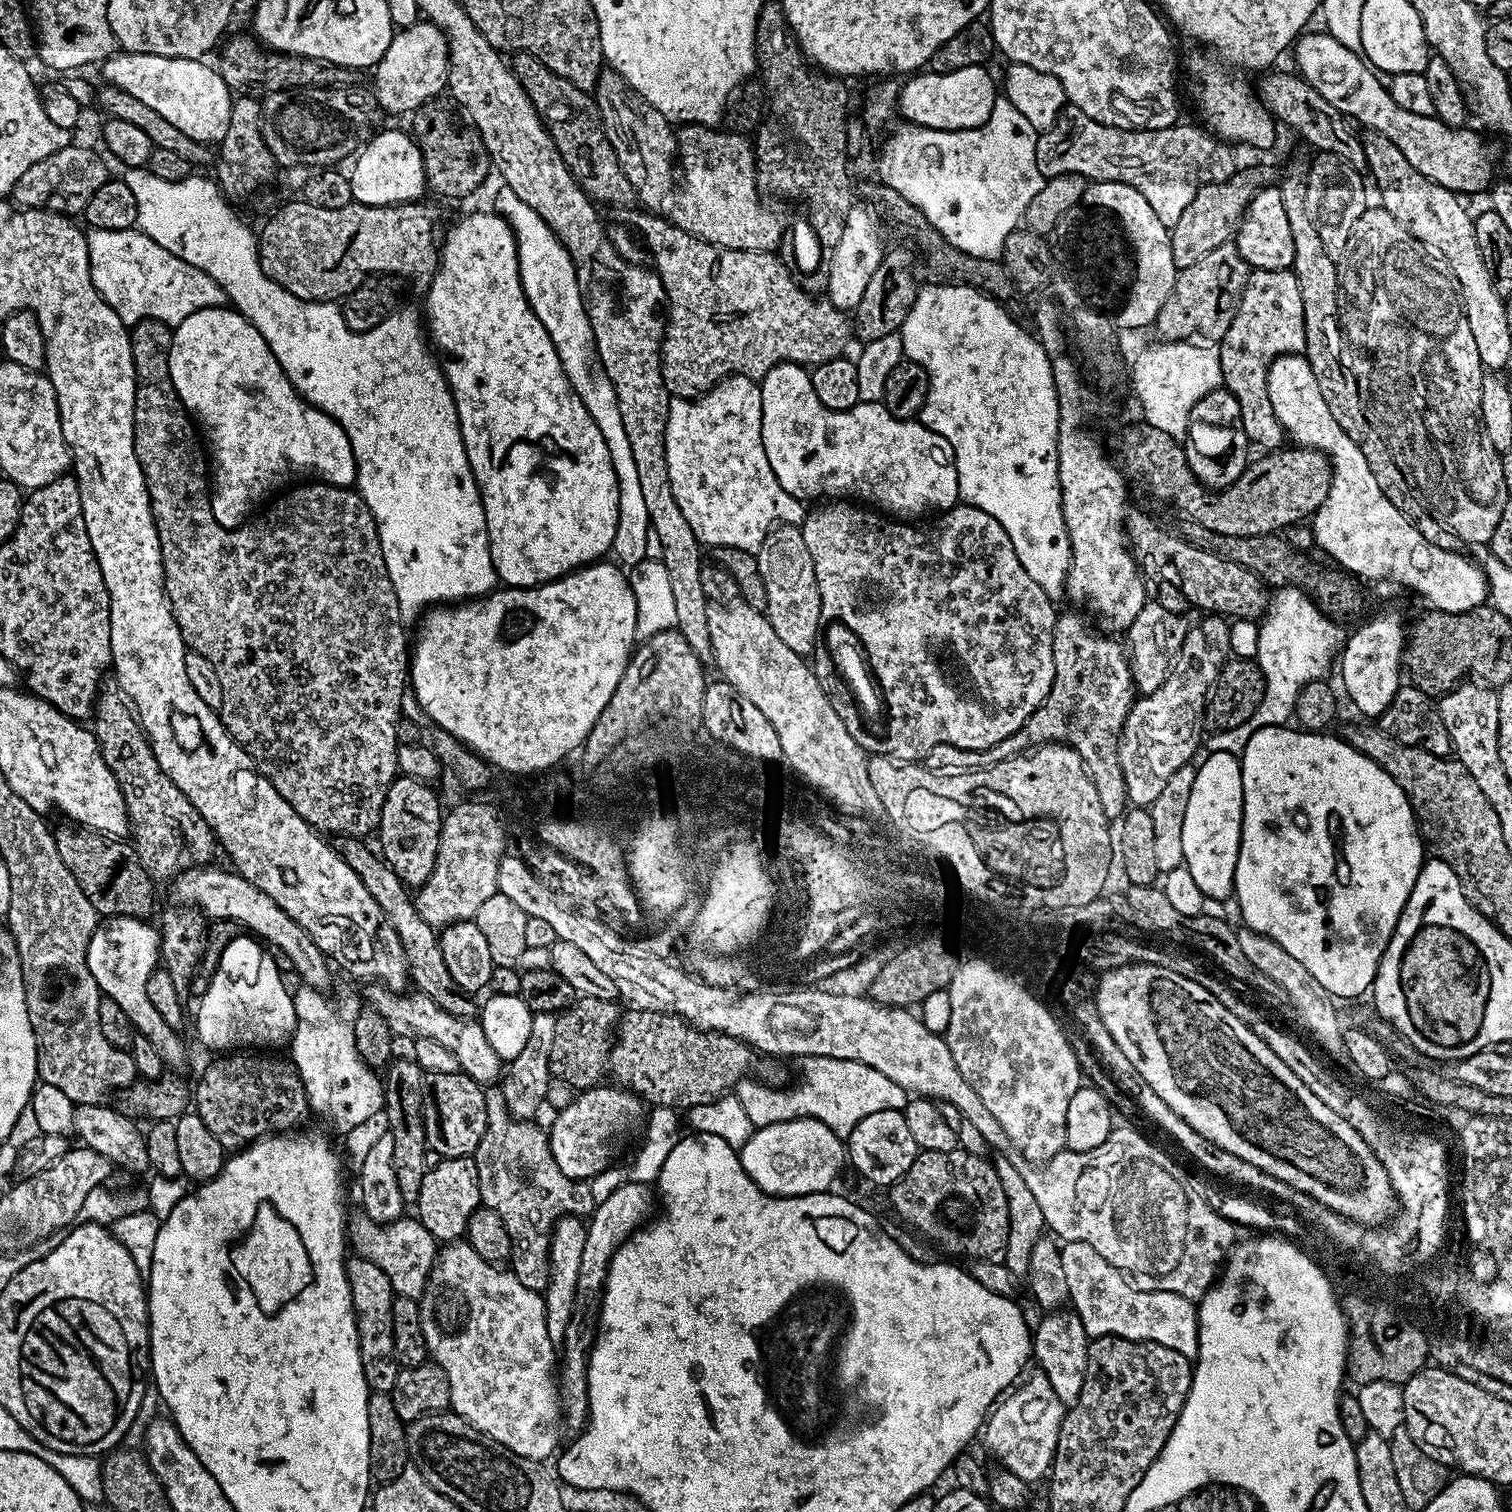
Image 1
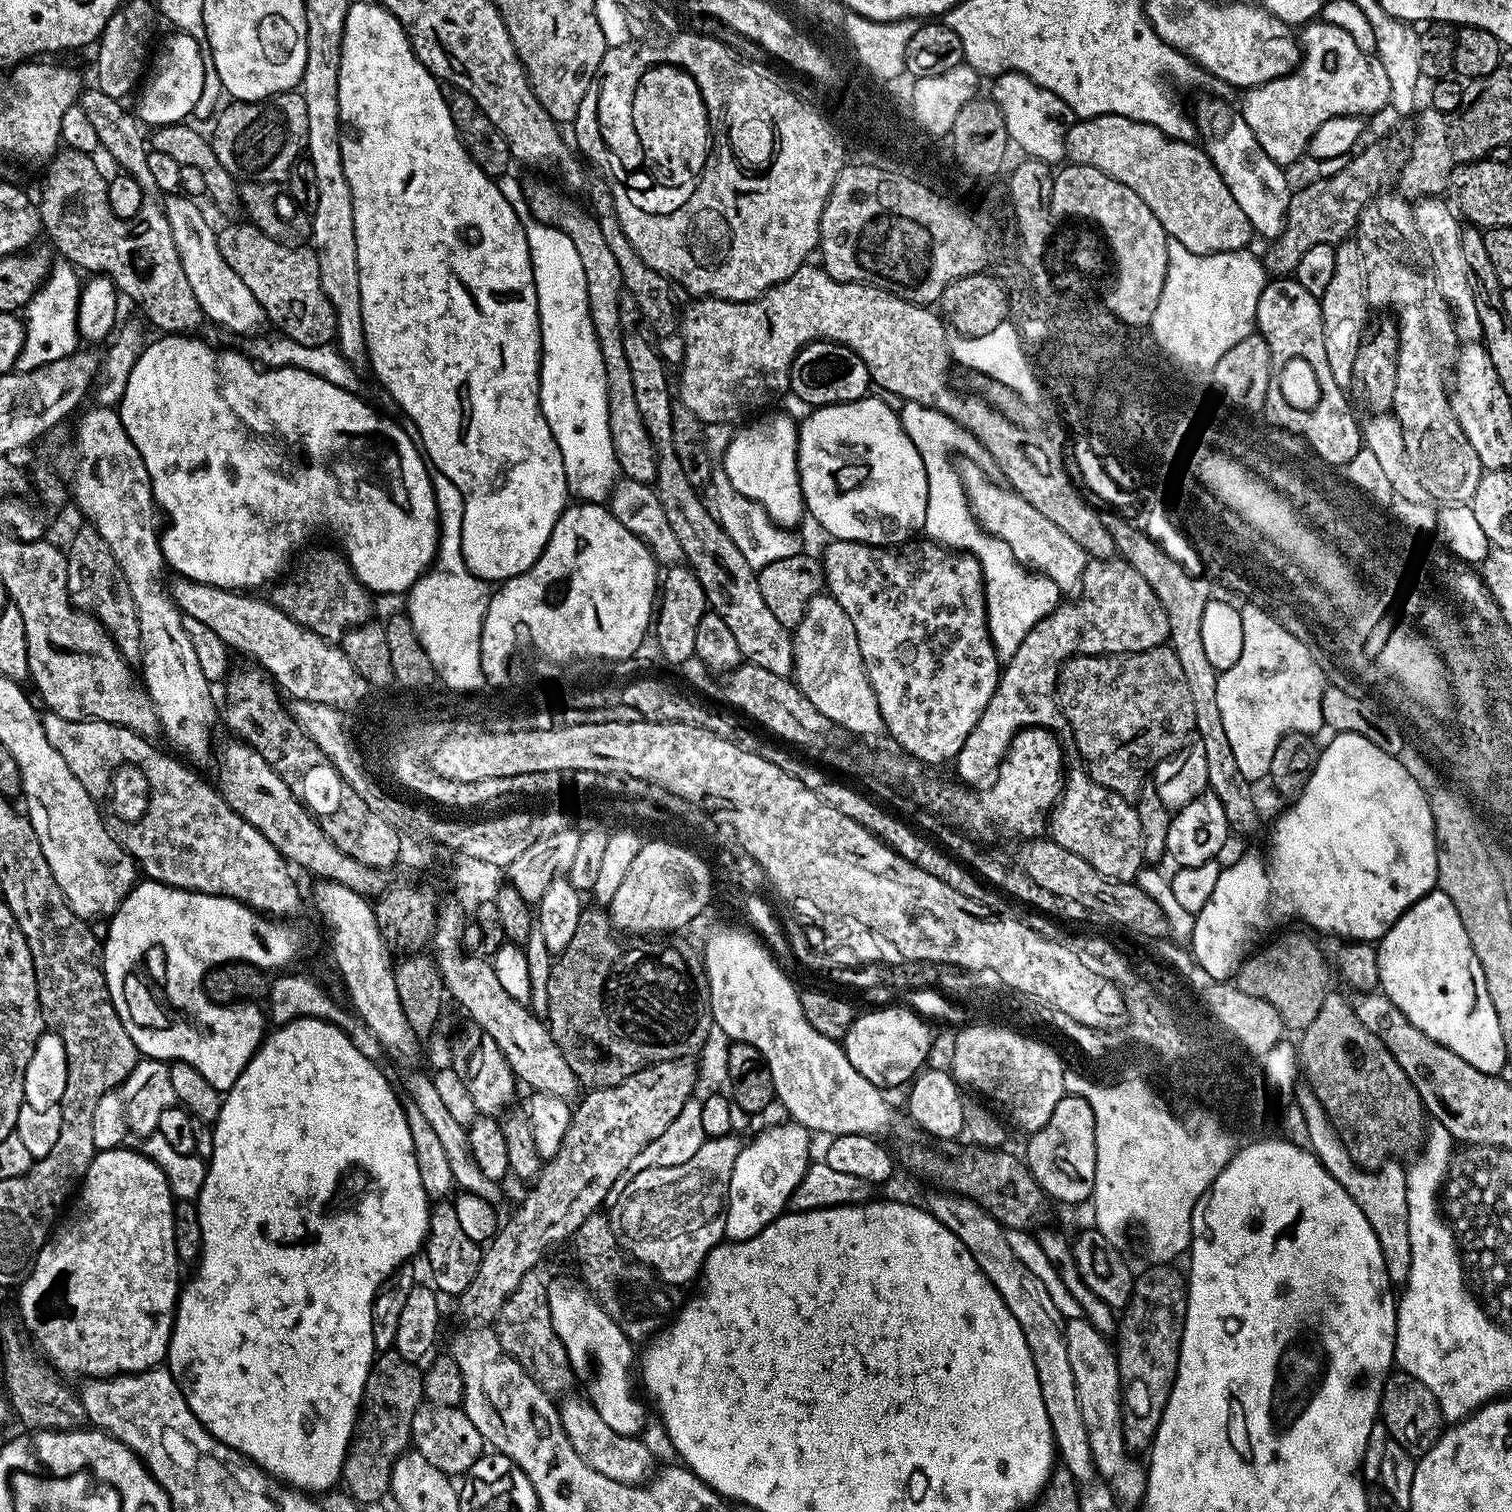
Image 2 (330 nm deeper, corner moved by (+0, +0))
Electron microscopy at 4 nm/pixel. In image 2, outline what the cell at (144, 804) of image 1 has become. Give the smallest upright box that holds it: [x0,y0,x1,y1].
[66,526,140,662]

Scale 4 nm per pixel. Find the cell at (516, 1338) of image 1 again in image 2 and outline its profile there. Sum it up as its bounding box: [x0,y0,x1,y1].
[558,1396,653,1485]

